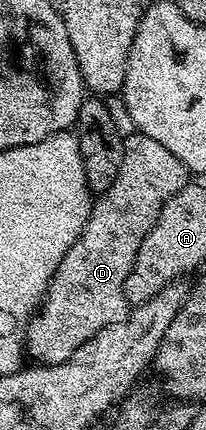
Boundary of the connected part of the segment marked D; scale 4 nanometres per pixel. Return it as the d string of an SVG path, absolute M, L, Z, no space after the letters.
M142 133L130 134L124 140L122 168L114 184L92 203L92 215L82 228L78 240L62 256L43 299L28 324L26 354L33 363L53 366L69 362L78 348L102 328L118 324L130 309L126 300L126 276L134 268L134 256L142 240L154 228L158 212L179 190L190 182L190 171L174 156Z

